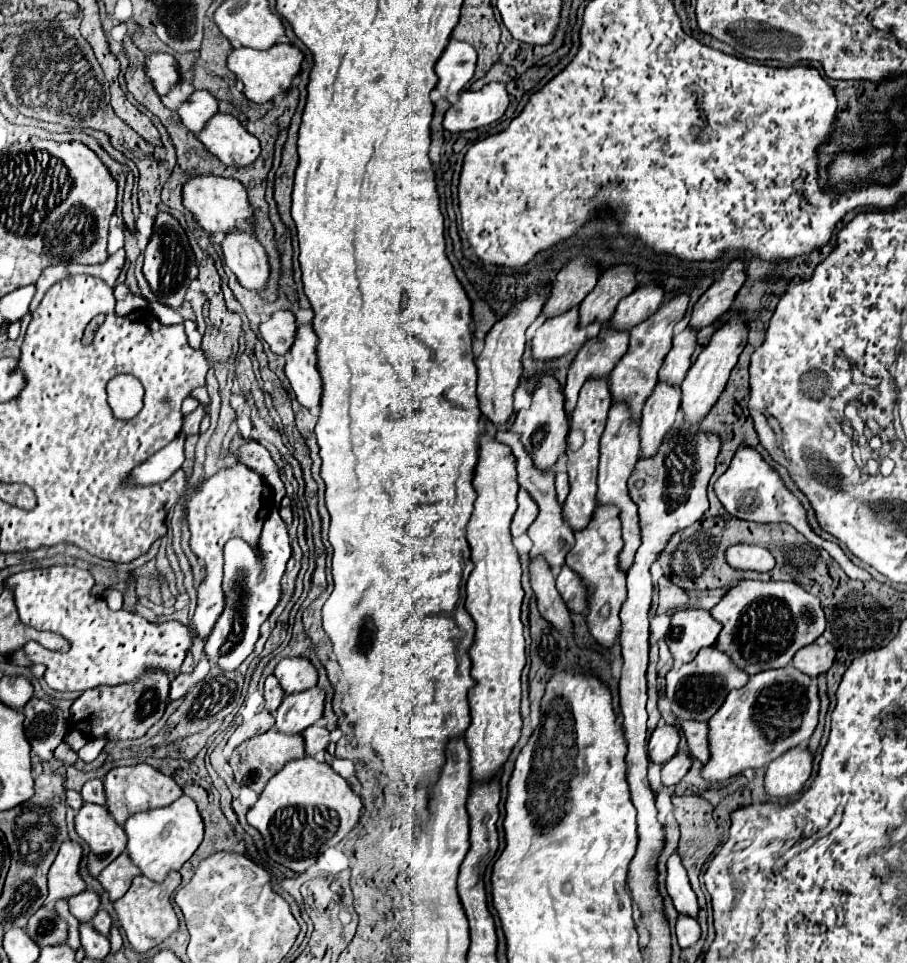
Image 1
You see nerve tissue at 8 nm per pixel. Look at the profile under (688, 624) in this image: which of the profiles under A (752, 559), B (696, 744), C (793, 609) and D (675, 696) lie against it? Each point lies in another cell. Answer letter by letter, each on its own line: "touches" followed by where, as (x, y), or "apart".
A: apart
B: apart
C: touches (719, 623)
D: touches (696, 655)

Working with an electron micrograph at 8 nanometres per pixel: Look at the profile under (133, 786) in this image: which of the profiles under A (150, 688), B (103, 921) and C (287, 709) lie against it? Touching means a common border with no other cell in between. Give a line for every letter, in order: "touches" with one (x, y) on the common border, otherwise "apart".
A: apart
B: apart
C: apart

